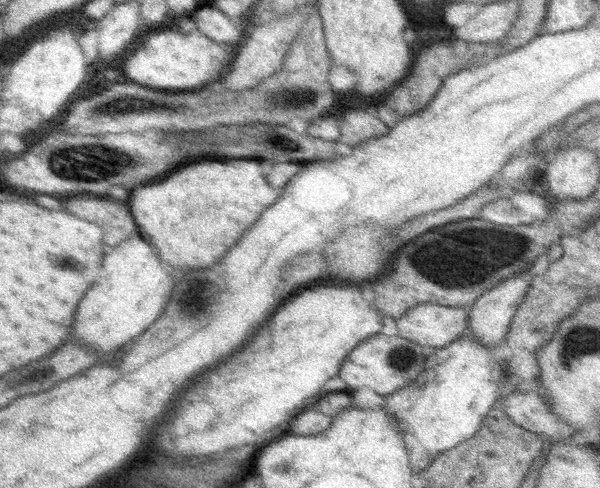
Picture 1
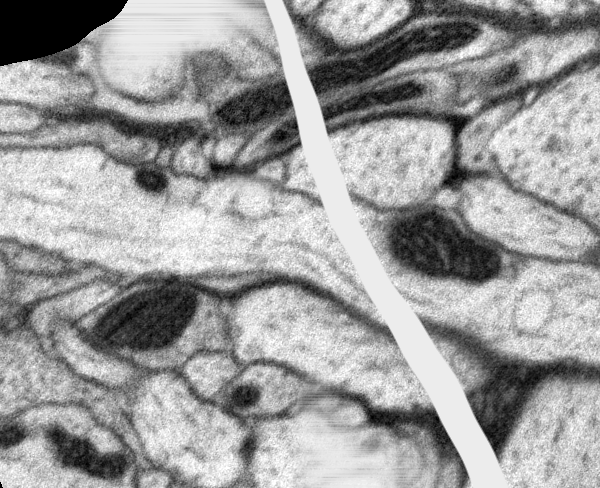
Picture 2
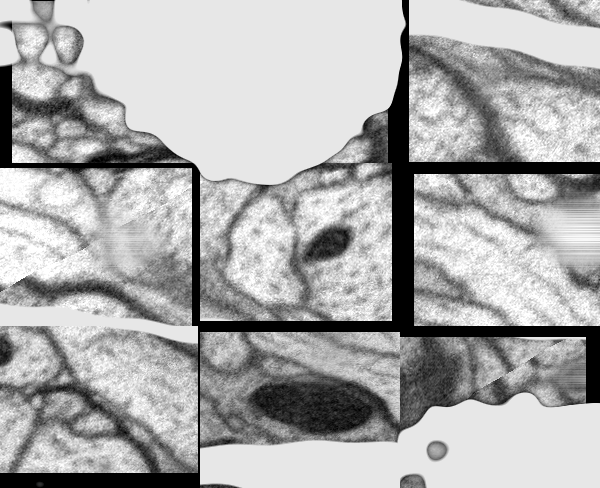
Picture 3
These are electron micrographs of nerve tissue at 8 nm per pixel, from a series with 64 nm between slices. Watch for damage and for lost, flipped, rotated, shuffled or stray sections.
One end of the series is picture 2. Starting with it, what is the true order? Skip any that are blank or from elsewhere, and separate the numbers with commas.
2, 1, 3

